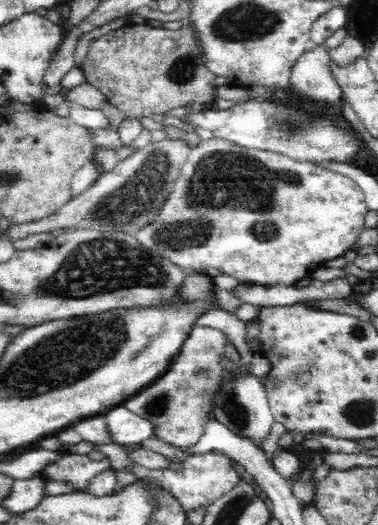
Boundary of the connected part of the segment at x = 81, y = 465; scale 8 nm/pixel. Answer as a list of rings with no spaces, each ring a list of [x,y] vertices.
[[[59,453],[55,461],[45,465],[39,476],[45,481],[71,484],[71,491],[88,492],[90,479],[111,468],[107,458],[93,461],[87,455],[79,453]]]

